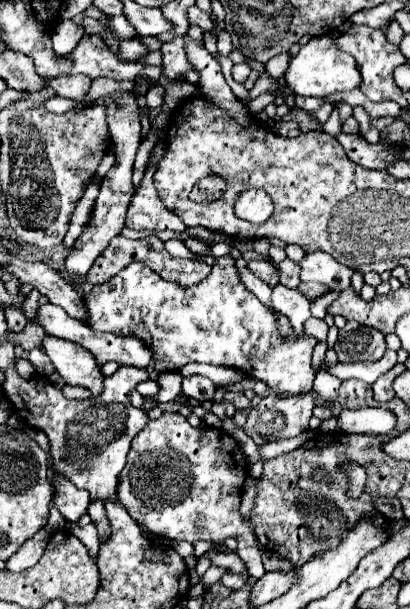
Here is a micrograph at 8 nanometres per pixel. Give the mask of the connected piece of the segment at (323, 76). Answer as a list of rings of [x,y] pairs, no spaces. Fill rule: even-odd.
[[[318,36],[312,38],[306,46],[302,46],[296,56],[290,58],[288,70],[284,72],[284,80],[286,88],[290,88],[296,96],[324,98],[334,92],[346,92],[358,88],[360,72],[356,68],[356,60],[350,54],[336,50],[334,40],[330,36]]]

